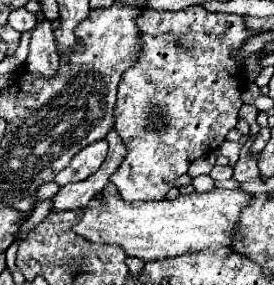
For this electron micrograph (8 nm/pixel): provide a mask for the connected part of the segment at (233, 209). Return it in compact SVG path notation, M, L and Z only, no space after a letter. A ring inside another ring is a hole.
M110 182L102 190L104 202L90 200L82 220L76 224L76 232L90 242L118 244L128 256L136 256L144 262L160 258L174 258L186 252L216 250L220 246L230 248L236 240L236 224L242 208L250 204L252 194L236 190L212 190L206 194L192 192L178 196L176 200L150 200L150 202L126 202L118 194L118 188Z

